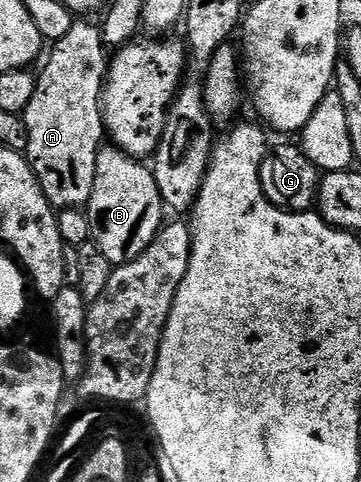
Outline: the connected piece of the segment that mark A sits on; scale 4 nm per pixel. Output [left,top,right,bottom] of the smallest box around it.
[22,23,110,210]

